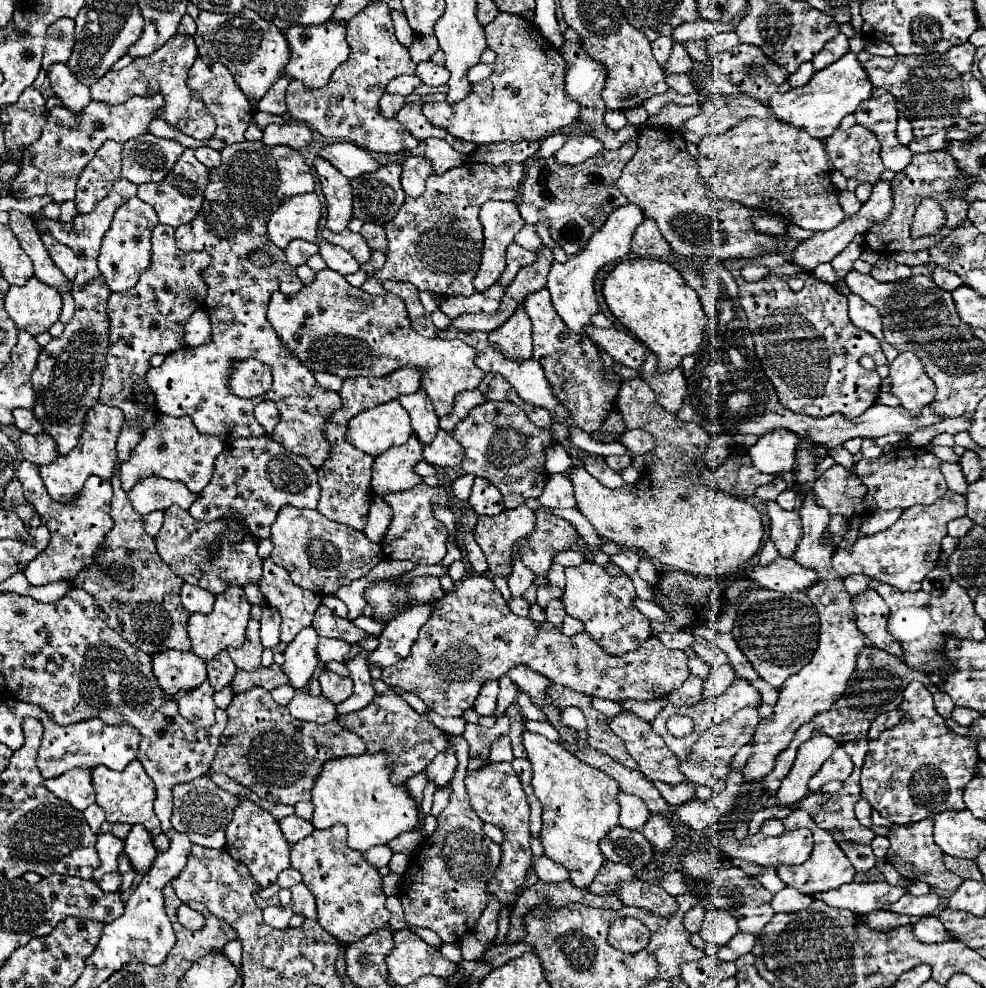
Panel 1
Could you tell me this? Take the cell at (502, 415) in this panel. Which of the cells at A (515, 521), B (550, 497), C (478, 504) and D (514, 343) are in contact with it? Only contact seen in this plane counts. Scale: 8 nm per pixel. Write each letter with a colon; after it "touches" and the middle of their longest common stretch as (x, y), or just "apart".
A: touches (516, 506)
B: touches (544, 487)
C: touches (496, 487)
D: apart

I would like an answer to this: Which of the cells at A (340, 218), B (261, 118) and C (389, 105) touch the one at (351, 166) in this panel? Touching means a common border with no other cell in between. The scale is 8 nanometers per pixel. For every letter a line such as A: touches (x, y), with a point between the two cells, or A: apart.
A: touches (334, 166)
B: apart
C: apart

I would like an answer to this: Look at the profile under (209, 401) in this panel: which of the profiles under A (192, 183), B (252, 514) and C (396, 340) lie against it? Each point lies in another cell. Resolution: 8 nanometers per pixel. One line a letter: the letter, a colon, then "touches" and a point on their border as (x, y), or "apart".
A: touches (202, 202)
B: touches (293, 452)
C: touches (276, 331)

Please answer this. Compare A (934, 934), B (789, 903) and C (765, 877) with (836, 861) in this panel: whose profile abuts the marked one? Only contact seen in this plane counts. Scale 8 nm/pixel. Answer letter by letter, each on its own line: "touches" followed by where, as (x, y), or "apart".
A: apart
B: touches (798, 890)
C: touches (780, 877)

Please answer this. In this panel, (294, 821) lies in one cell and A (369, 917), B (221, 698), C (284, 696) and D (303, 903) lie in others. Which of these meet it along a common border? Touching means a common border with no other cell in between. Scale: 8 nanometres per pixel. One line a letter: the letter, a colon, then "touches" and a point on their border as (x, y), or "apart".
A: touches (303, 837)
B: apart
C: apart
D: apart

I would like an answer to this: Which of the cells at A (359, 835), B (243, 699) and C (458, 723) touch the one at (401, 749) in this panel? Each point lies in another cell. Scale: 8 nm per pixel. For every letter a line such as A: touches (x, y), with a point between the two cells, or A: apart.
A: touches (387, 762)
B: touches (353, 732)
C: touches (434, 725)

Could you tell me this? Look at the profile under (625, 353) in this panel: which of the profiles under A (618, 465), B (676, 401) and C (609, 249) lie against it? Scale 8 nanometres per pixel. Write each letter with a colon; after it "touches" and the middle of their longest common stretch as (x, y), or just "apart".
A: apart
B: touches (644, 361)
C: touches (587, 331)

